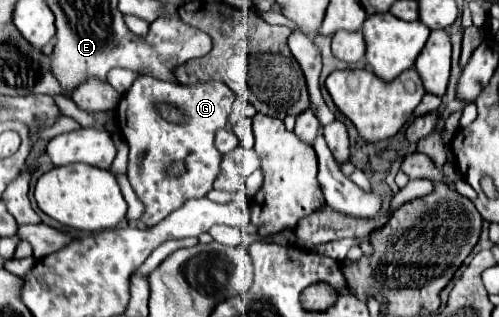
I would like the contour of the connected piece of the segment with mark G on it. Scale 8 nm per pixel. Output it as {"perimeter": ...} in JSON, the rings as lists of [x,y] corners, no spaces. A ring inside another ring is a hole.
{"perimeter":[[[137,76],[137,80],[133,82],[131,90],[121,98],[121,104],[117,108],[117,126],[123,132],[127,144],[129,144],[129,164],[127,164],[127,176],[131,182],[131,188],[135,190],[137,198],[143,202],[145,210],[141,214],[141,222],[151,228],[157,222],[161,222],[165,216],[169,216],[173,210],[177,210],[179,206],[183,206],[183,202],[191,200],[191,198],[203,198],[207,196],[207,192],[213,188],[213,180],[219,174],[219,164],[221,164],[221,154],[215,148],[215,132],[219,128],[227,126],[227,118],[231,114],[231,106],[233,106],[235,94],[231,88],[227,88],[223,82],[203,82],[197,86],[183,86],[183,84],[167,84],[167,82],[159,82],[151,76]],[[161,104],[169,104],[175,106],[181,114],[183,120],[179,124],[167,122],[161,112],[159,106]],[[177,160],[183,160],[187,164],[187,172],[181,176],[167,176],[167,164],[173,164]]]}

